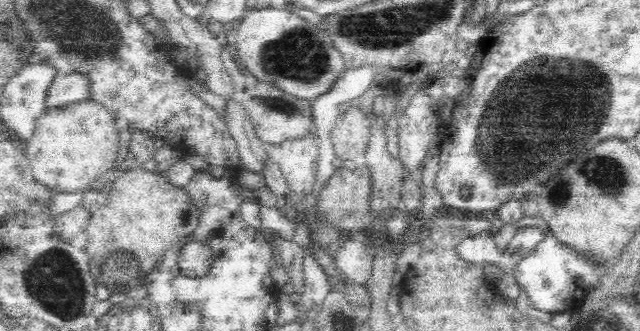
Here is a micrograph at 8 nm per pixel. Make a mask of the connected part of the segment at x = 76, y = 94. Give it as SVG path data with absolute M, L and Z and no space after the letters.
M57 73L51 86L47 89L45 112L51 109L65 108L65 106L88 99L88 88L89 80L80 74Z

